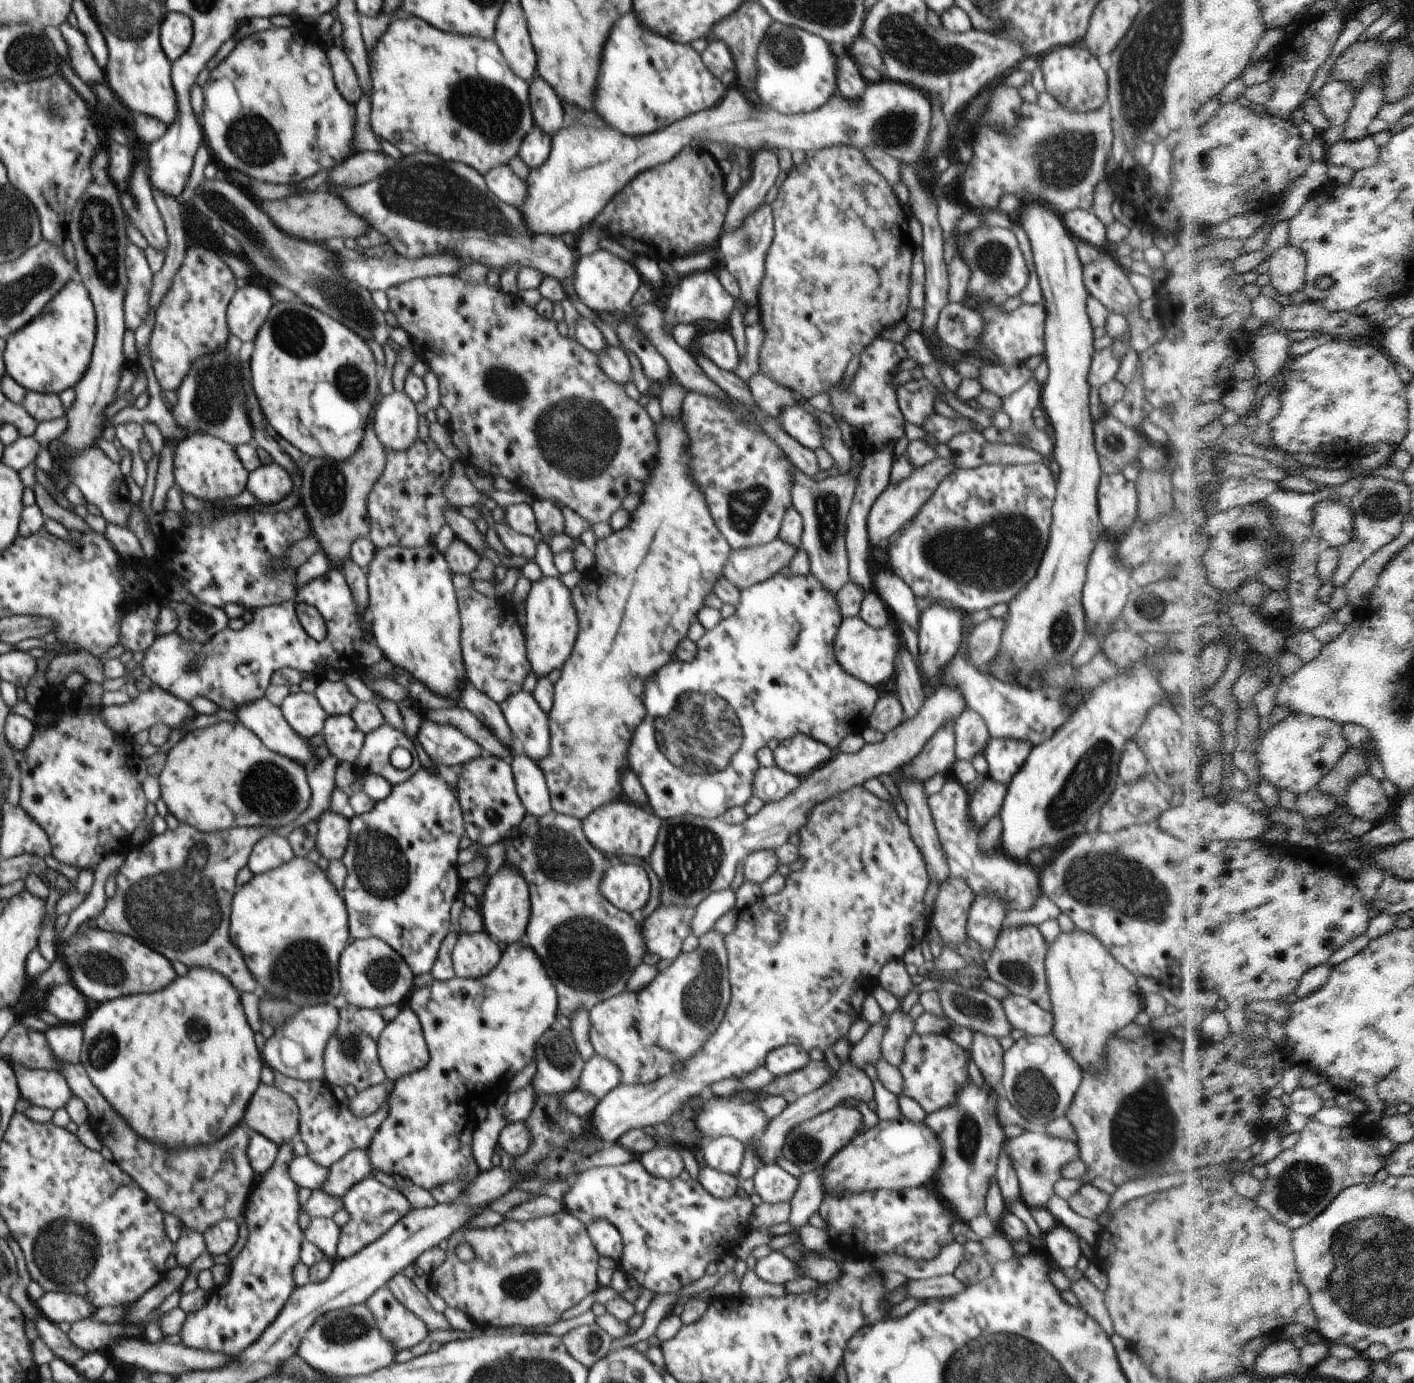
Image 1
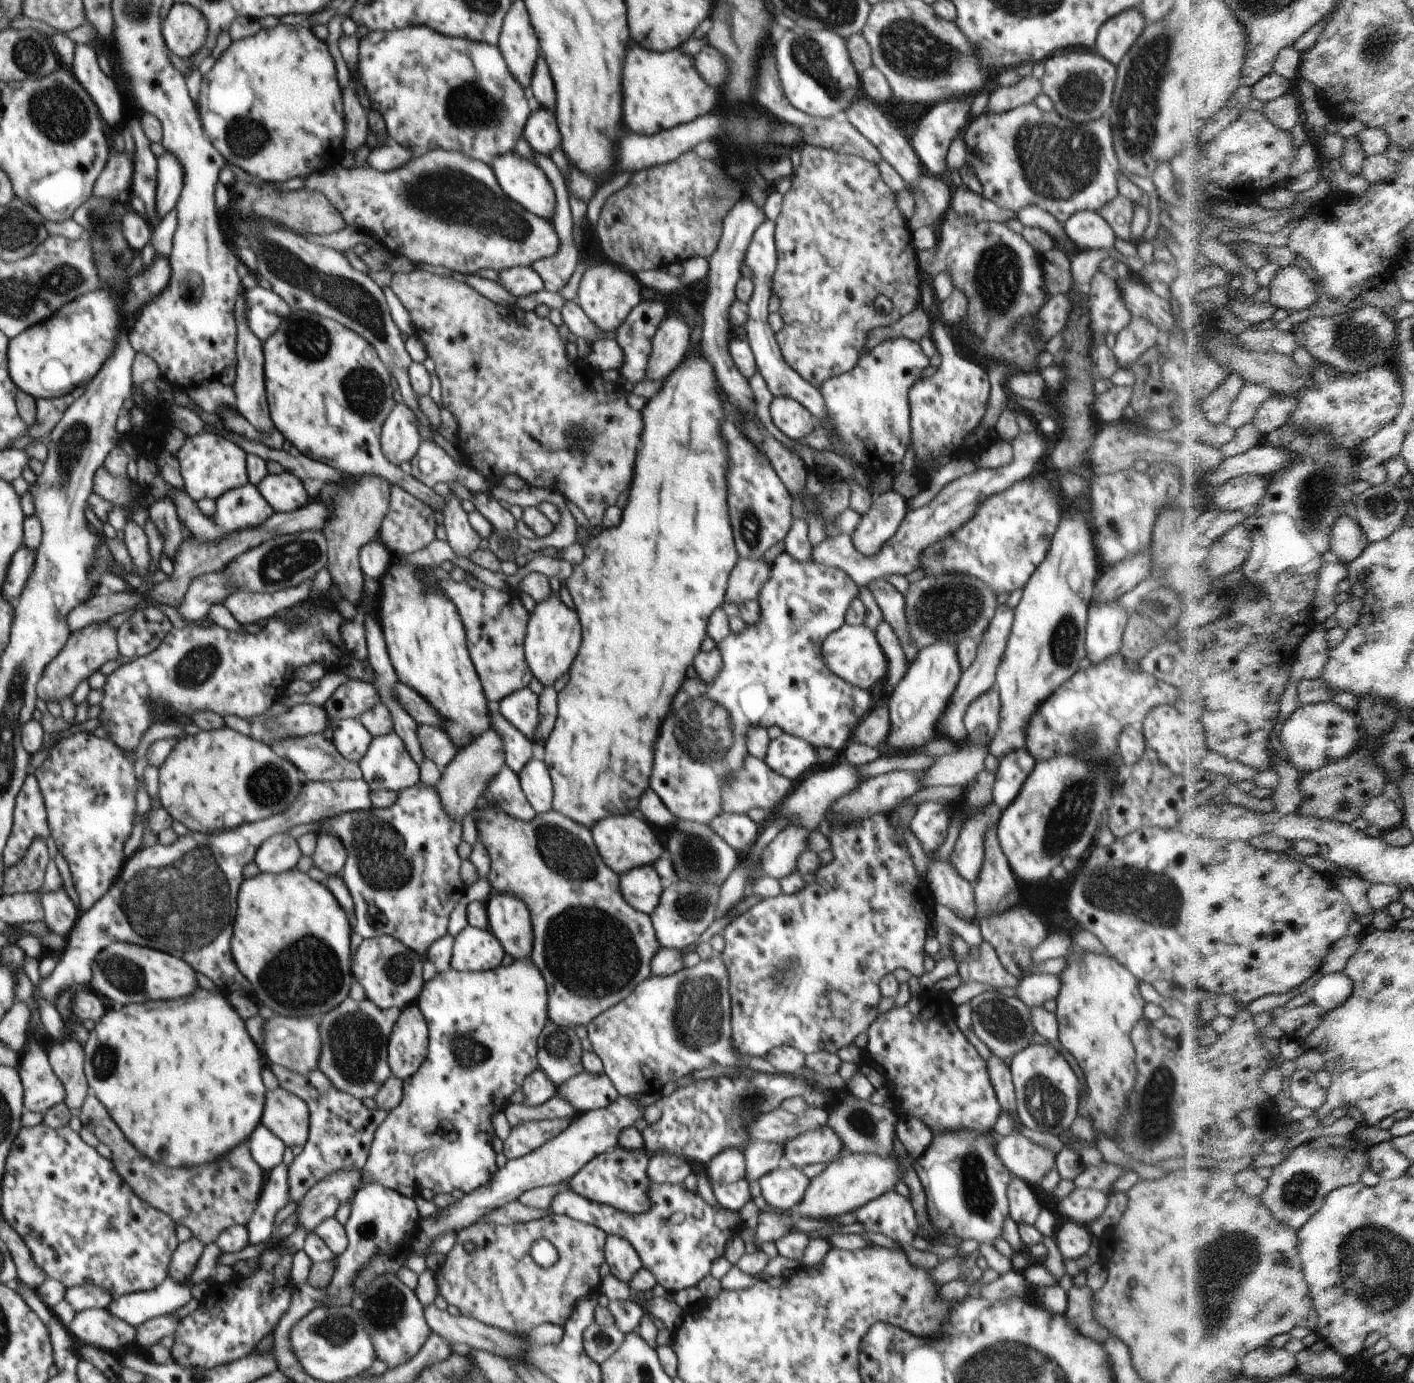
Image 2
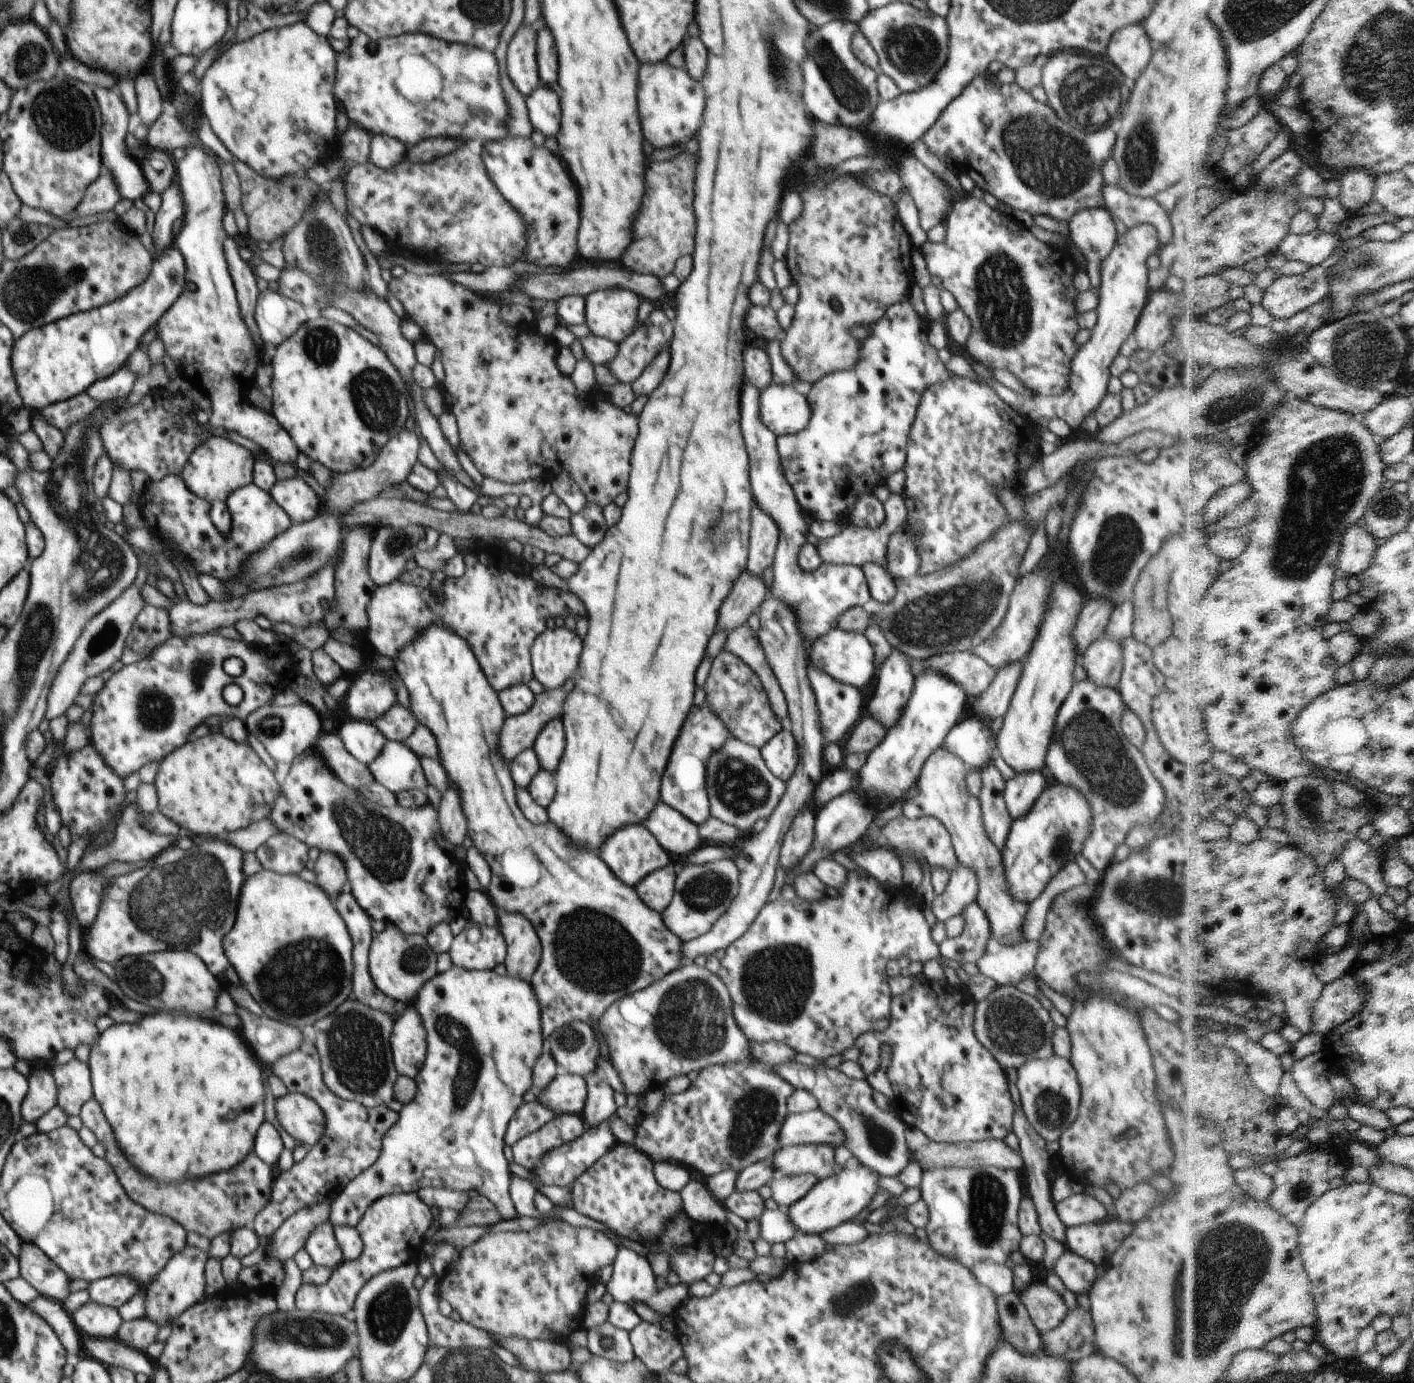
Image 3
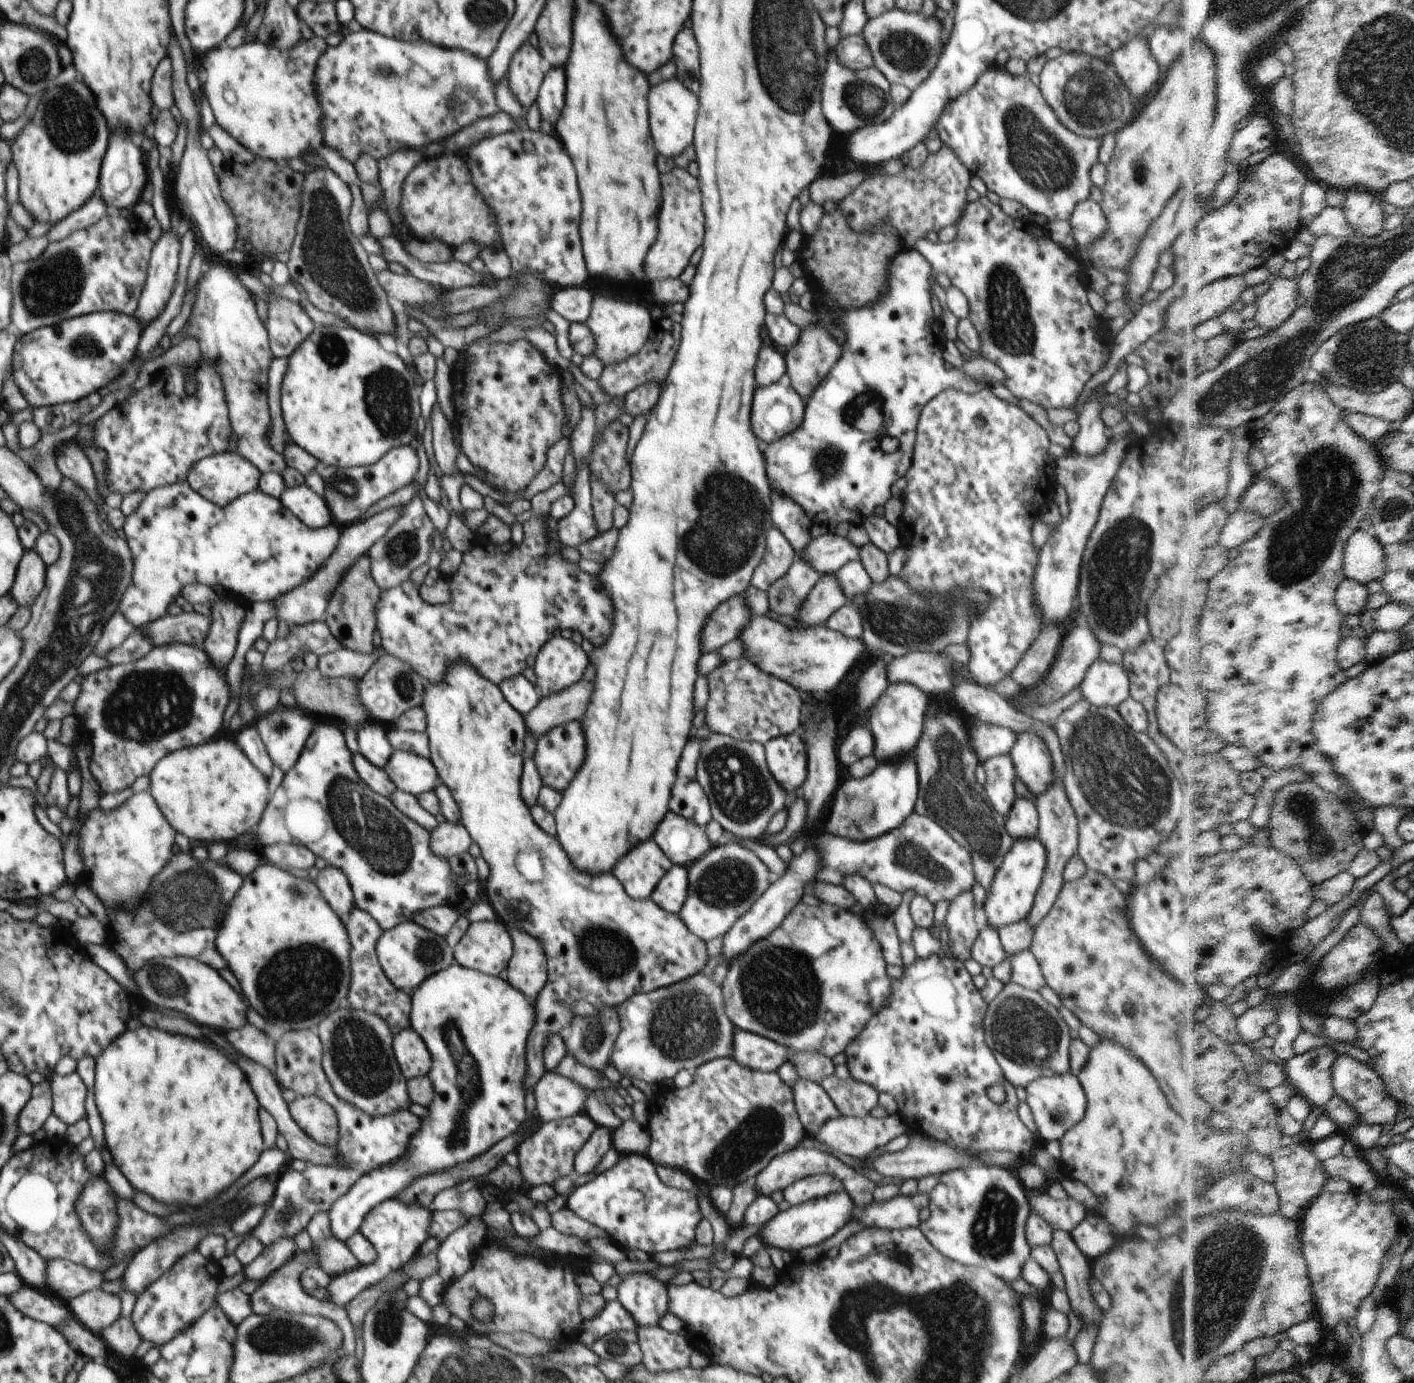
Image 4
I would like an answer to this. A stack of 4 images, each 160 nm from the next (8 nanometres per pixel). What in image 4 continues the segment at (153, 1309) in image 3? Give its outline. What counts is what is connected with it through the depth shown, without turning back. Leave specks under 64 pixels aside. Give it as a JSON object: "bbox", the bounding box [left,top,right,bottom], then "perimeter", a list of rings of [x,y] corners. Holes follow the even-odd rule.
{"bbox":[131,1251,219,1347],"perimeter":[[[198,1251],[189,1252],[139,1294],[131,1319],[142,1341],[148,1340],[156,1347],[161,1347],[214,1306],[219,1278],[208,1271],[208,1261]]]}

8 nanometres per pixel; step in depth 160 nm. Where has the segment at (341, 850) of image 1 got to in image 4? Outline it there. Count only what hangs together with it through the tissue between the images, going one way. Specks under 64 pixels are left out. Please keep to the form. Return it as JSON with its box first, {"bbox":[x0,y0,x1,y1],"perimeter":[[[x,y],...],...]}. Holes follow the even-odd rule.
{"bbox":[315,866,355,922],"perimeter":[[[326,866],[318,873],[315,883],[332,910],[342,922],[347,922],[355,906],[347,876],[339,868]]]}

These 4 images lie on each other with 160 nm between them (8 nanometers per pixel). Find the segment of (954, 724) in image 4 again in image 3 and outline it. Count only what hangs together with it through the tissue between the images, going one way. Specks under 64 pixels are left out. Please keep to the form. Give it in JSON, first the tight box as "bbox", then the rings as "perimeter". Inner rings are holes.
{"bbox":[902,745,1028,945],"perimeter":[[[940,745],[927,756],[917,780],[917,793],[903,804],[902,815],[910,820],[928,815],[936,817],[944,824],[950,833],[959,864],[977,874],[979,884],[977,904],[988,917],[991,936],[1003,945],[1013,945],[1025,940],[1022,931],[1028,905],[1019,903],[1009,893],[1003,856],[985,831],[979,798],[968,791],[964,781],[969,772],[968,767],[959,756],[945,749],[944,745]]]}

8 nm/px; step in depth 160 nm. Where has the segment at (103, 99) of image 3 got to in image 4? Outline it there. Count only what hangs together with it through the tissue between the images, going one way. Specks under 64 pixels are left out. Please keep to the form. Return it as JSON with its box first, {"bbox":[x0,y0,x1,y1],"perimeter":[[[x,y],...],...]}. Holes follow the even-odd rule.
{"bbox":[97,131,148,212],"perimeter":[[[114,131],[101,164],[97,193],[112,212],[128,208],[128,206],[137,203],[144,186],[146,186],[146,180],[148,180],[146,166],[142,162],[142,152],[132,143],[130,136],[124,135],[121,131]]]}

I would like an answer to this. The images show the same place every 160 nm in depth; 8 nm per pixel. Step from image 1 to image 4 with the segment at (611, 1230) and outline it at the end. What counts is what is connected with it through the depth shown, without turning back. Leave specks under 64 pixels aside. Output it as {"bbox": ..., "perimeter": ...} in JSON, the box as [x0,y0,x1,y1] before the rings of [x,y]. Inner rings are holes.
{"bbox":[617,1272,669,1328],"perimeter":[[[647,1272],[629,1274],[622,1280],[617,1287],[617,1299],[632,1315],[638,1328],[660,1327],[660,1318],[669,1310],[667,1285]]]}

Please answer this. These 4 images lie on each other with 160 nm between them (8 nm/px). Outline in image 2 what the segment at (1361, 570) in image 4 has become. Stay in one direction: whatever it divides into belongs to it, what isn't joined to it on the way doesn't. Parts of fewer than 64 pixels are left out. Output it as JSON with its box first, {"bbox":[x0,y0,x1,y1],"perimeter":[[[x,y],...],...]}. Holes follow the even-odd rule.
{"bbox":[1331,515,1370,564],"perimeter":[[[1344,515],[1333,530],[1331,551],[1336,553],[1338,560],[1350,564],[1364,554],[1370,543],[1368,533],[1359,524],[1358,518]]]}

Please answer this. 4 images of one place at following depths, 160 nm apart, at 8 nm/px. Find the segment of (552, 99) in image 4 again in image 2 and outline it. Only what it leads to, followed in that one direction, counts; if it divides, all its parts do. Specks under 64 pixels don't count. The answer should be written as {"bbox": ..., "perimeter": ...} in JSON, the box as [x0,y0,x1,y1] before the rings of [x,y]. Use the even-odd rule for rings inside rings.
{"bbox":[523,107,560,157],"perimeter":[[[546,107],[536,108],[527,118],[523,137],[537,153],[549,157],[560,146],[560,132],[554,114]]]}

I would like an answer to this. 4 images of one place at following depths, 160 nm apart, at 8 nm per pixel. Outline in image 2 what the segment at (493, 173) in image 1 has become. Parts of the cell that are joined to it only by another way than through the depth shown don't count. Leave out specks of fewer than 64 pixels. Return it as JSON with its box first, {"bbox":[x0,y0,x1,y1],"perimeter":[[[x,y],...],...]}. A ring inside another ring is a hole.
{"bbox":[491,150,556,221],"perimeter":[[[515,150],[496,157],[491,162],[492,170],[498,179],[501,189],[520,206],[532,214],[550,221],[555,213],[556,196],[548,177],[540,167],[531,160],[520,156]]]}

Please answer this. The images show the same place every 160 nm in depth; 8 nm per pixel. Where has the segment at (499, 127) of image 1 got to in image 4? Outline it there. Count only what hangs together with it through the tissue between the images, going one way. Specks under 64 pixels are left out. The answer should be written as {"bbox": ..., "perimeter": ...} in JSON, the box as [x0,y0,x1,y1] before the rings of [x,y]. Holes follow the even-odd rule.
{"bbox":[313,29,499,164],"perimeter":[[[362,29],[358,32],[350,32],[344,35],[342,41],[337,46],[326,47],[326,50],[319,56],[319,60],[316,63],[313,89],[320,108],[324,112],[324,119],[321,120],[320,126],[323,130],[323,142],[324,145],[335,150],[342,158],[349,160],[354,164],[360,155],[370,155],[377,161],[386,158],[393,152],[400,149],[422,149],[426,147],[426,144],[430,142],[440,142],[444,138],[450,138],[454,136],[459,130],[471,125],[473,121],[478,121],[481,118],[491,117],[497,114],[499,108],[496,104],[495,84],[491,81],[489,75],[489,68],[487,60],[478,58],[472,53],[460,50],[448,50],[448,48],[438,48],[434,44],[428,44],[428,42],[412,42],[401,41],[397,38],[390,38],[383,34],[372,32],[366,29]]]}

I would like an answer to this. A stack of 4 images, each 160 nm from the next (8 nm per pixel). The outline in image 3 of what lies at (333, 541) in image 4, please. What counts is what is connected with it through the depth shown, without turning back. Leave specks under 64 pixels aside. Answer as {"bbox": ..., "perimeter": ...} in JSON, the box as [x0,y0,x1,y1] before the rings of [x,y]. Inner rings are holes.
{"bbox":[137,475,294,581],"perimeter":[[[168,475],[162,480],[154,482],[148,480],[137,502],[146,528],[150,534],[162,542],[163,553],[168,559],[171,561],[176,559],[176,562],[189,562],[198,574],[210,574],[210,576],[214,576],[220,581],[234,579],[240,573],[240,566],[246,562],[246,558],[257,551],[261,551],[269,542],[272,542],[272,539],[294,525],[294,522],[270,496],[270,493],[262,490],[253,482],[232,492],[227,498],[226,504],[228,505],[228,512],[231,514],[231,529],[228,530],[228,534],[221,533],[213,525],[209,518],[210,503],[188,490],[188,486],[185,485],[181,476]]]}

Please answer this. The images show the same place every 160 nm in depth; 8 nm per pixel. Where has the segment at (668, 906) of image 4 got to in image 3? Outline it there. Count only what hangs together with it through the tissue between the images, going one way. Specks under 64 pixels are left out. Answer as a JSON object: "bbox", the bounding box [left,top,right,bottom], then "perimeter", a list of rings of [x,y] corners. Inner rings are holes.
{"bbox":[634,863,678,913],"perimeter":[[[672,863],[645,876],[634,888],[651,909],[662,913],[674,896],[678,868]]]}

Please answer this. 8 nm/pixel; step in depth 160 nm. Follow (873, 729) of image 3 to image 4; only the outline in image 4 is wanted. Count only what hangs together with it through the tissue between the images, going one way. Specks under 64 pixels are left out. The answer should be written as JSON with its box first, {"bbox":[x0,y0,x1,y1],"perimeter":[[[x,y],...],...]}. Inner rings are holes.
{"bbox":[837,725,875,766],"perimeter":[[[857,725],[851,730],[842,744],[839,744],[837,757],[844,766],[854,764],[856,760],[870,756],[875,747],[875,740],[867,726]]]}

